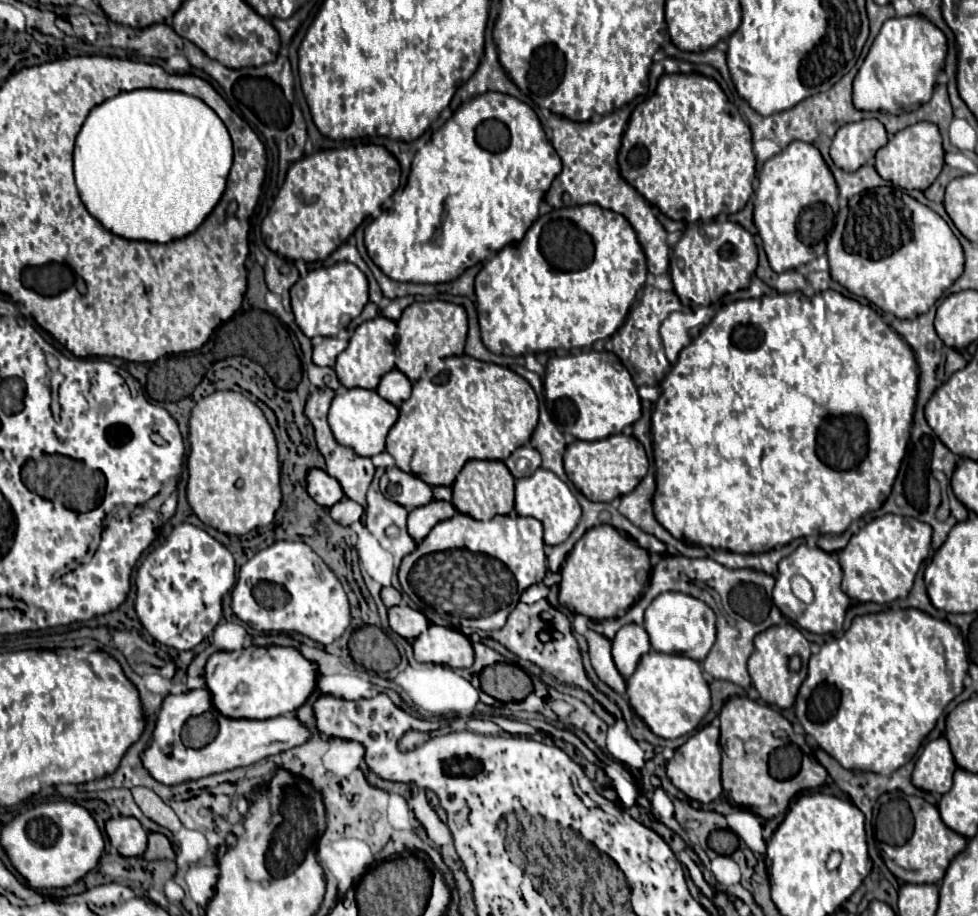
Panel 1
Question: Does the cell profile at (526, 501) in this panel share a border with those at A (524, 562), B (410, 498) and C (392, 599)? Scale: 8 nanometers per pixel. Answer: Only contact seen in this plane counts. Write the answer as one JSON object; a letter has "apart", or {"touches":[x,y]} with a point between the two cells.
{"A":{"touches":[540,523]},"B":"apart","C":"apart"}

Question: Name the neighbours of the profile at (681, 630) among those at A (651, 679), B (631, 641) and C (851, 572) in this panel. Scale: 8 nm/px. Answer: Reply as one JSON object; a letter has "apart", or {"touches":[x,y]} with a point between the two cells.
{"A":{"touches":[677,653]},"B":{"touches":[648,636]},"C":"apart"}

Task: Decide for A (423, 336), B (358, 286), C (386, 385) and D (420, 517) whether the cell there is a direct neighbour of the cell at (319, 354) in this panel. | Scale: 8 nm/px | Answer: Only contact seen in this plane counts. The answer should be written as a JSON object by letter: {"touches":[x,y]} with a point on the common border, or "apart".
{"A":"apart","B":{"touches":[327,336]},"C":"apart","D":"apart"}

